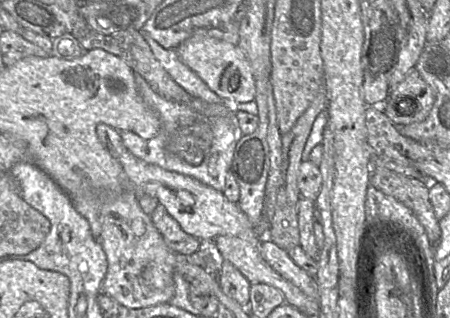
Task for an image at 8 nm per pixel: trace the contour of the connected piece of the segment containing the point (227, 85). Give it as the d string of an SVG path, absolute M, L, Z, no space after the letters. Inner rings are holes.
M193 36L183 41L175 51L180 60L223 101L232 104L255 101L256 84L252 67L236 45L215 38Z

